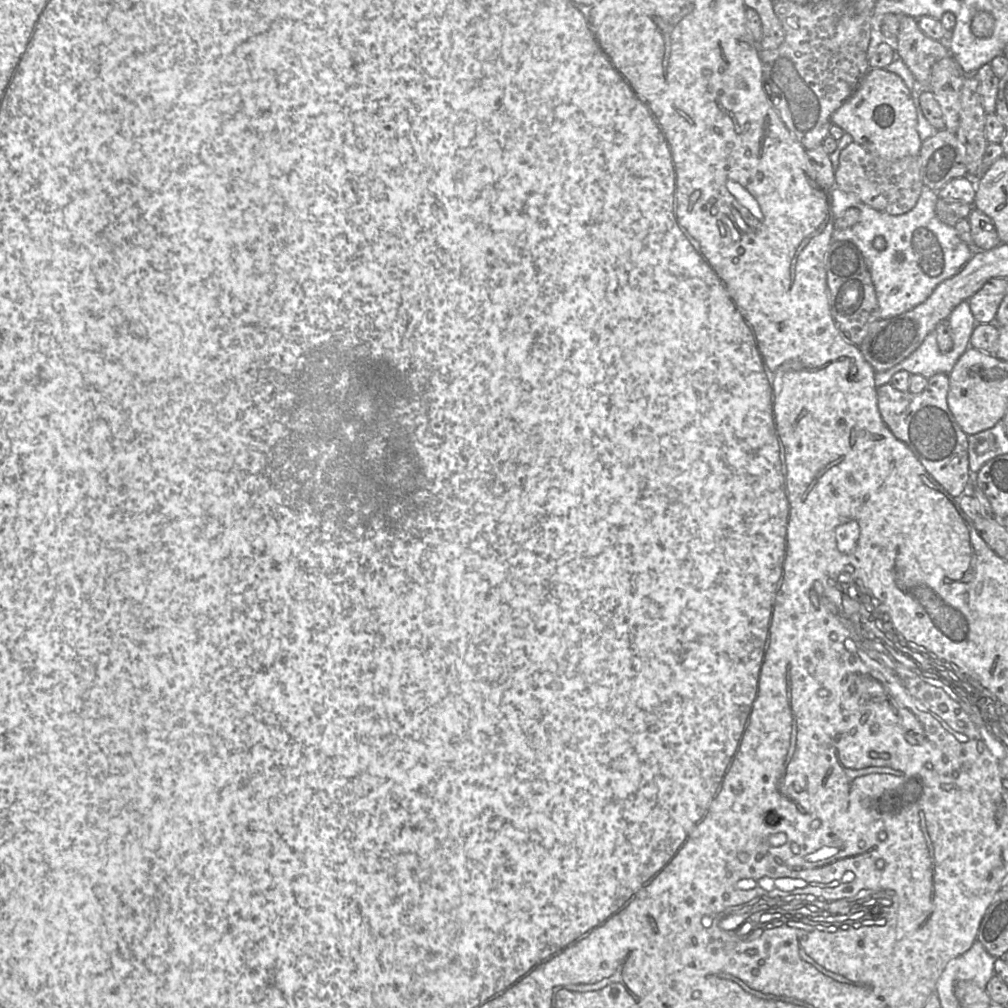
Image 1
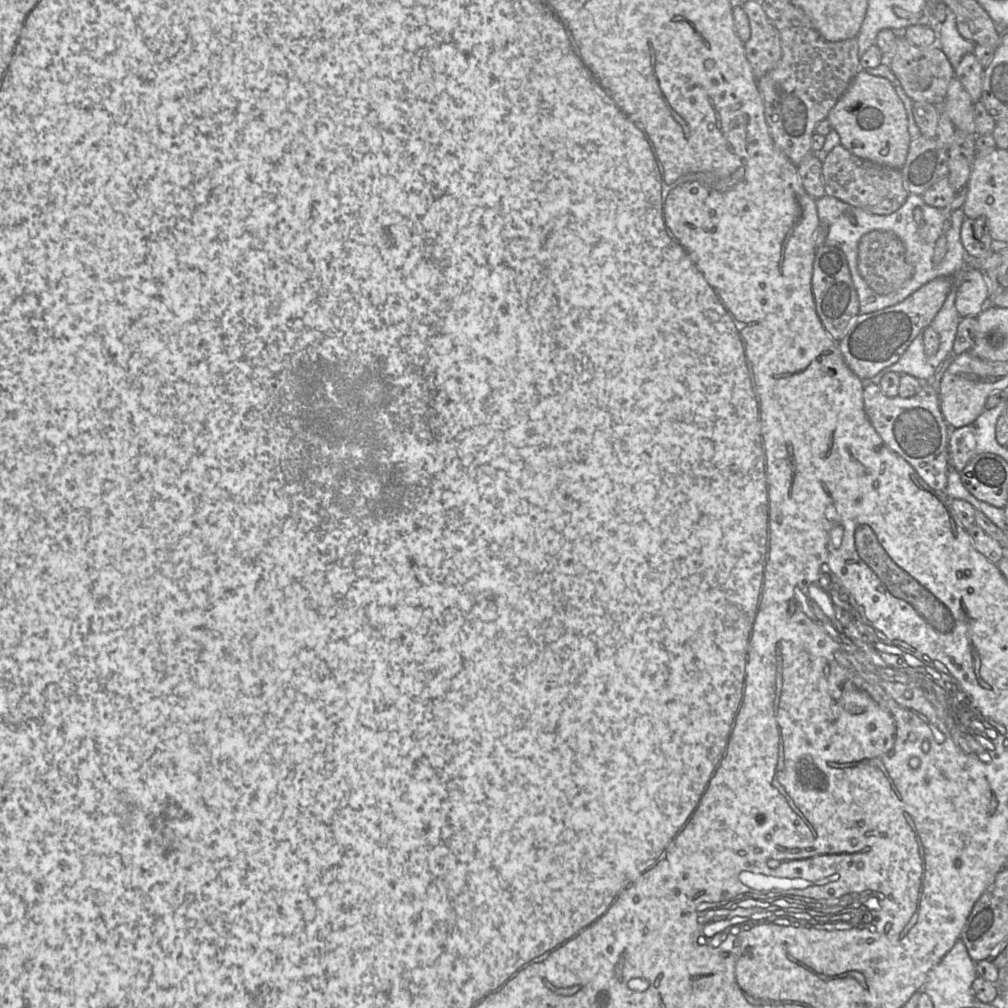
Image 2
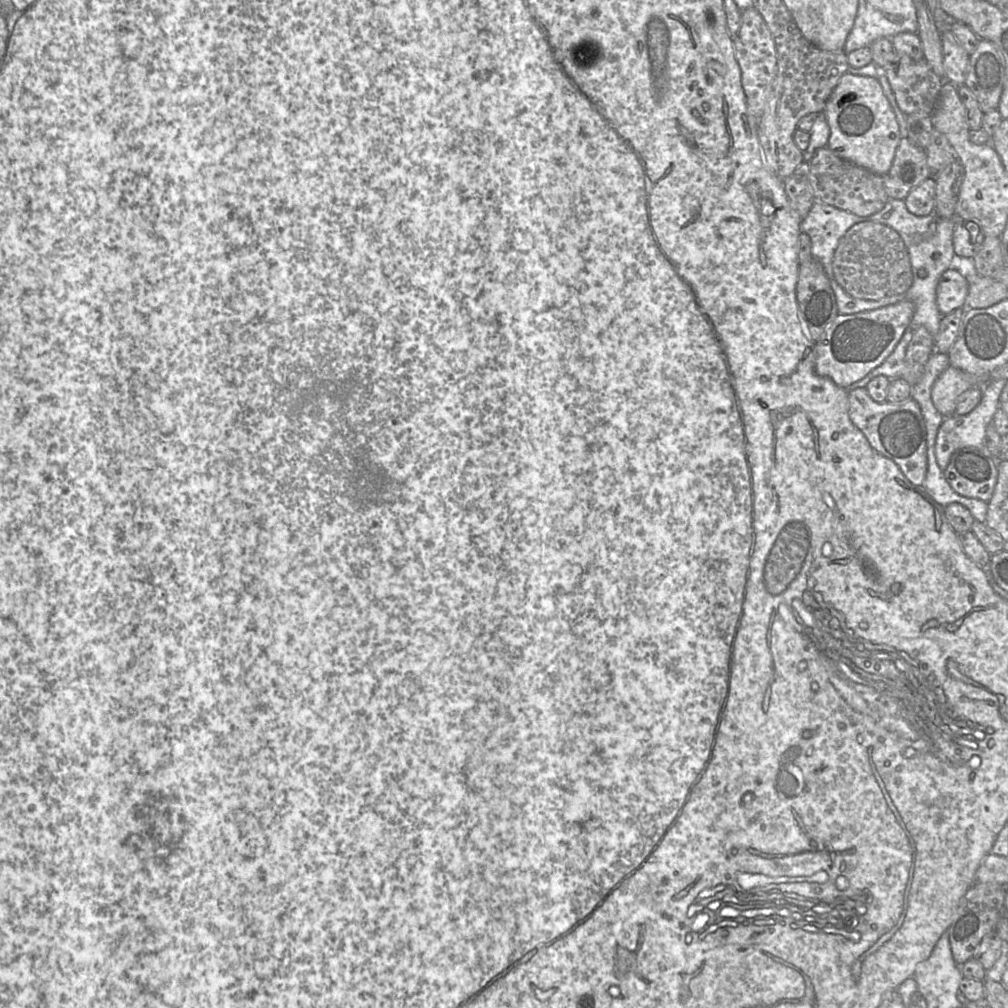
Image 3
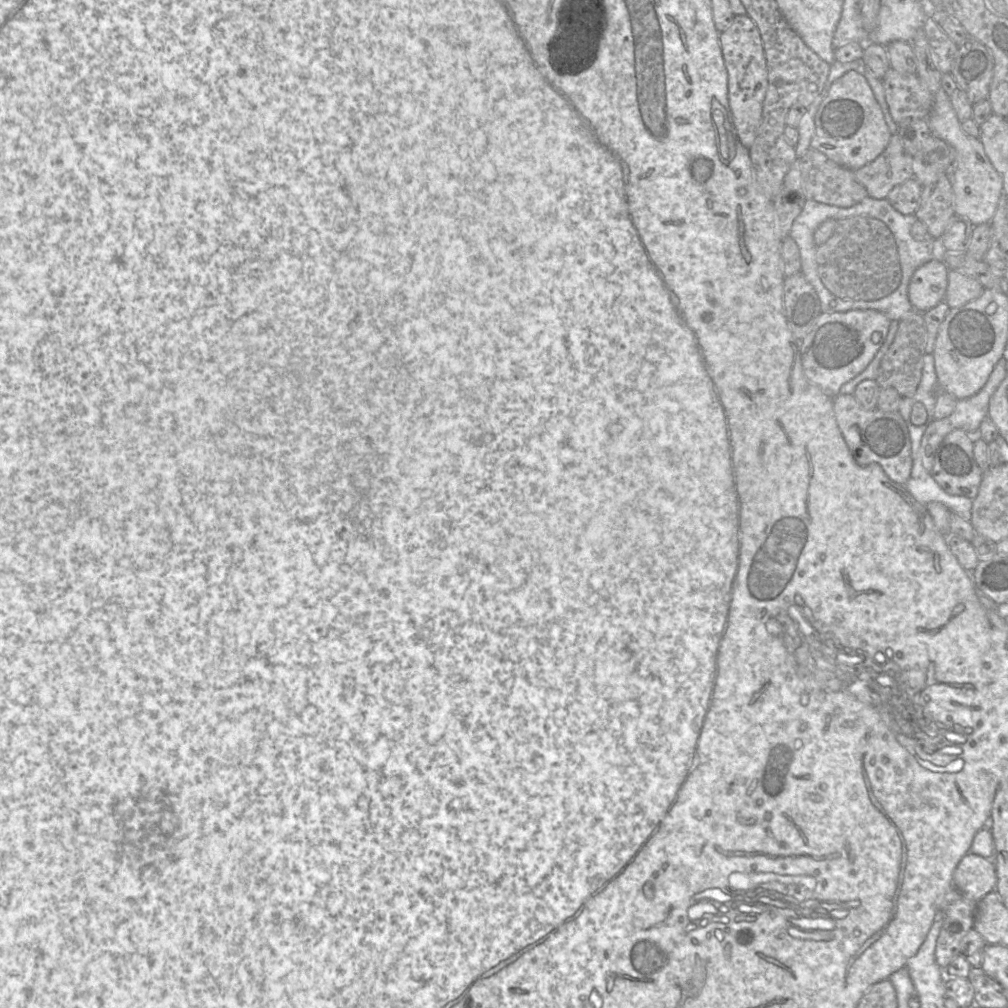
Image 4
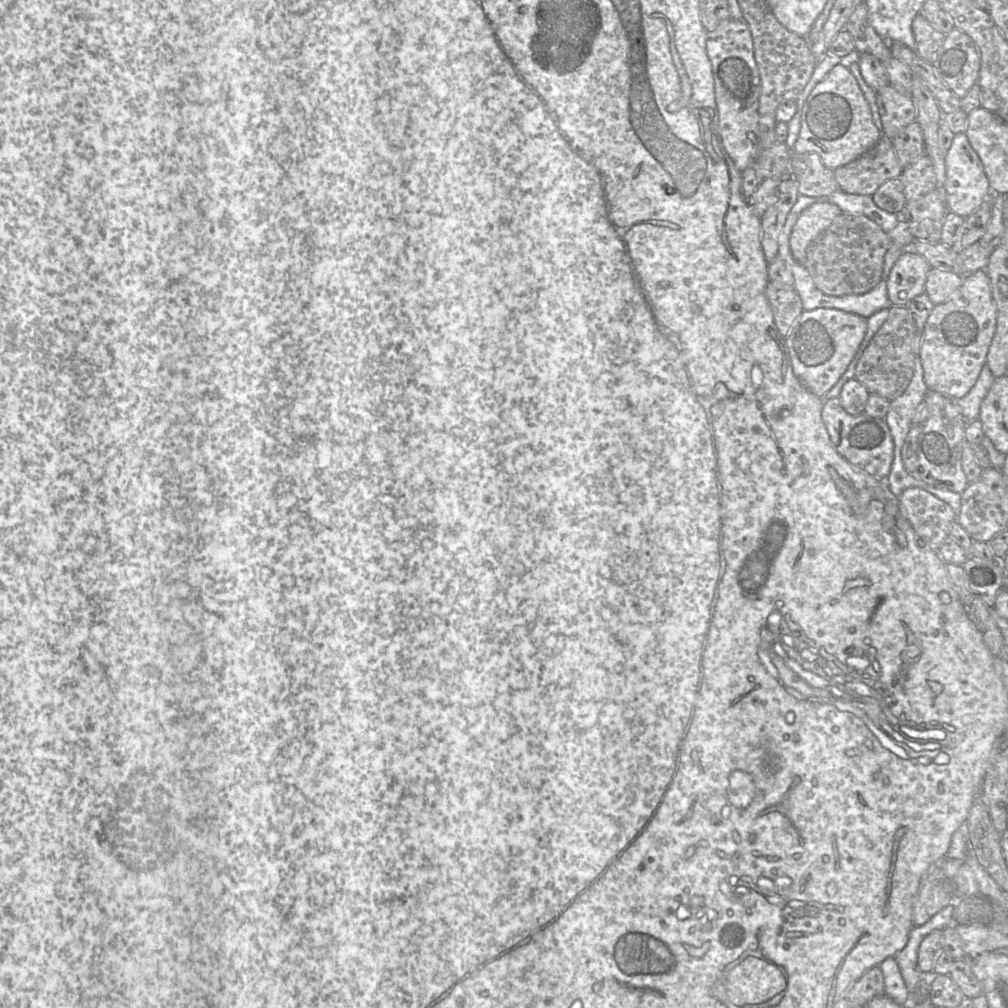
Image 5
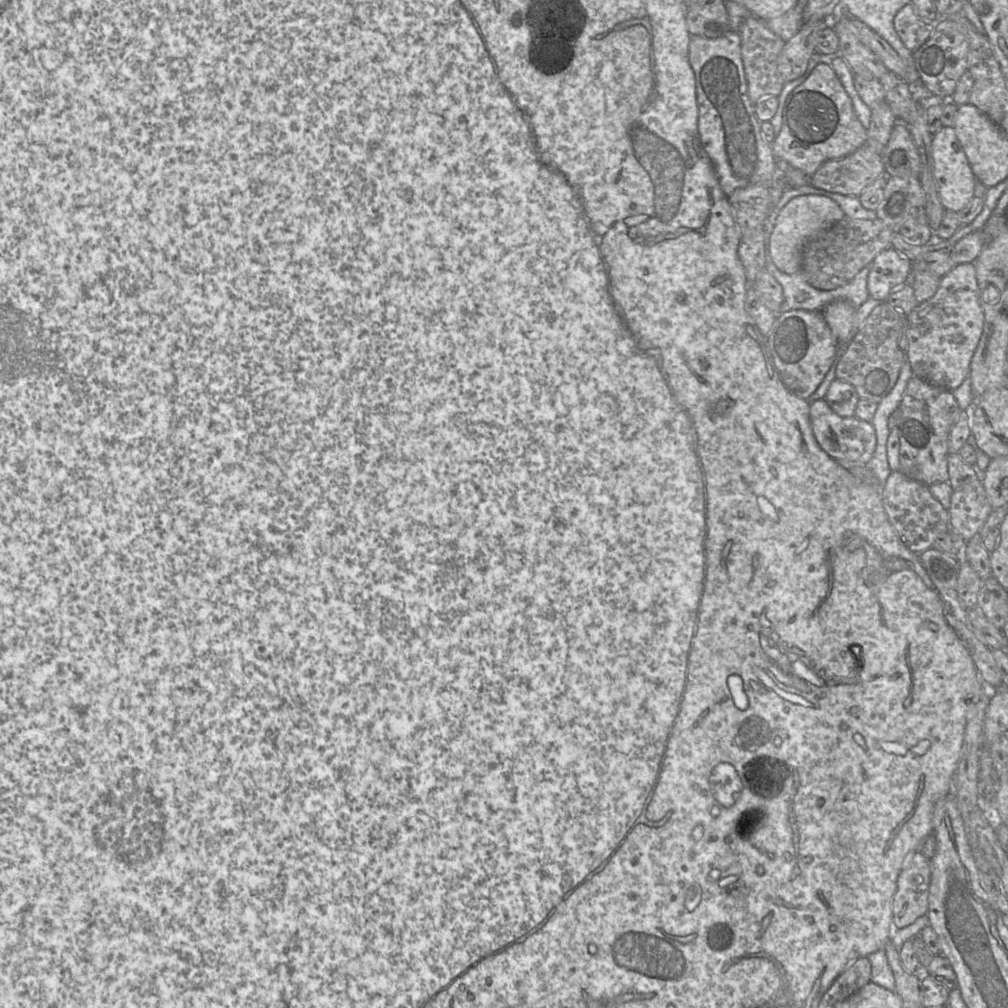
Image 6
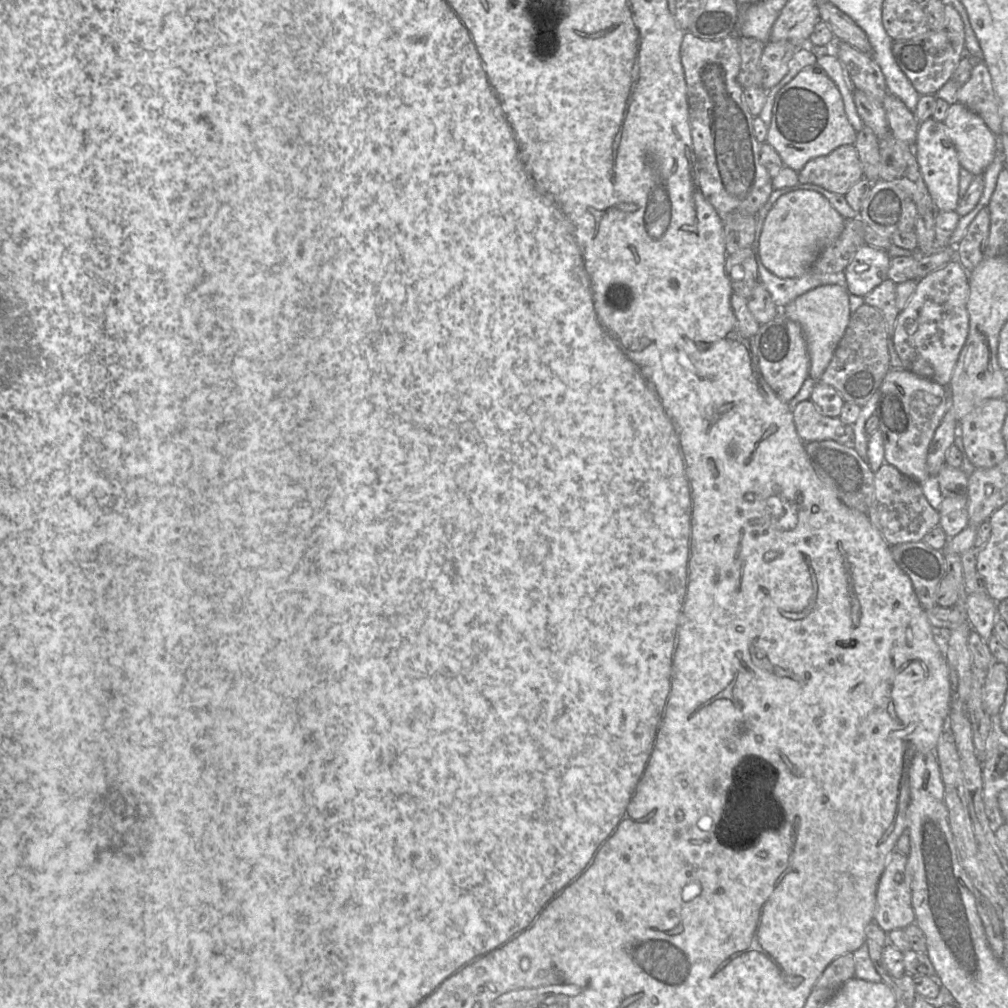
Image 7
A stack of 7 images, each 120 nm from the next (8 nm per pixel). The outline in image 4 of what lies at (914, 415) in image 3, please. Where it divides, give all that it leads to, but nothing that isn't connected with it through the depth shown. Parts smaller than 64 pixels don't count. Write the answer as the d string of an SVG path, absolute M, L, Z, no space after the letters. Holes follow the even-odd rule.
M853 394L833 397L833 410L838 427L855 461L862 466L877 463L893 482L905 485L911 475L913 458L908 425L901 414L897 410L866 410Z

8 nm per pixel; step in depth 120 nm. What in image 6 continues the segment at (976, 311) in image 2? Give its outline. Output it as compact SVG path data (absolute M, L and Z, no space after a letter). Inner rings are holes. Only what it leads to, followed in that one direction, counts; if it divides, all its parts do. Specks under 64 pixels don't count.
M892 247L880 252L869 266L867 289L872 299L885 301L898 286L909 283L912 260Z

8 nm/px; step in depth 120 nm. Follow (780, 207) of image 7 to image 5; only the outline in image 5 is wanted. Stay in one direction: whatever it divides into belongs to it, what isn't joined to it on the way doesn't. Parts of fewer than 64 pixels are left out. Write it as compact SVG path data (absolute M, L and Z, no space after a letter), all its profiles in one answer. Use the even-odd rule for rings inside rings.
M817 202L799 215L789 238L791 253L797 263L805 265L808 247L841 214L835 204Z

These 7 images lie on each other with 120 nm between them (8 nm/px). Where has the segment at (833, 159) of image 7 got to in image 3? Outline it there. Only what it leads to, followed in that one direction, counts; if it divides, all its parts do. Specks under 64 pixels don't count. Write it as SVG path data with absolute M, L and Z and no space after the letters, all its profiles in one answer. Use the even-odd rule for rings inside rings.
M907 137L901 138L889 171L882 175L884 188L890 199L904 200L909 192L931 177L925 148L915 145Z

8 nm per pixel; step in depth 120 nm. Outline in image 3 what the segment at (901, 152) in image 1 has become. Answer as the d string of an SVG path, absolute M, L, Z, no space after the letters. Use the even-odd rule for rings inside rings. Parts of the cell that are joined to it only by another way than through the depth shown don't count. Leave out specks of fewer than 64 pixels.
M845 73L829 97L823 116L830 128L826 147L875 174L889 171L901 134L895 112L876 78Z

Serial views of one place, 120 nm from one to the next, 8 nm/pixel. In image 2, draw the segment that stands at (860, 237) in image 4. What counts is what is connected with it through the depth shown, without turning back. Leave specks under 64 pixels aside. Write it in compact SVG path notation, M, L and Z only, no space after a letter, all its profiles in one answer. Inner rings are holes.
M874 230L862 236L858 245L858 270L879 295L888 295L902 287L912 276L913 269L905 259L905 247L892 232Z

